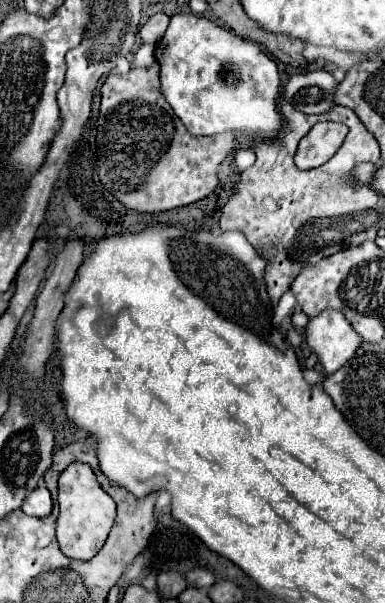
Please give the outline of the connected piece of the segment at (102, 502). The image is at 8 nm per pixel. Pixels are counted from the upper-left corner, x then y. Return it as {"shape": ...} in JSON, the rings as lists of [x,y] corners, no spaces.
{"shape":[[[71,463],[59,477],[59,517],[57,517],[57,543],[63,555],[77,559],[77,561],[89,561],[93,559],[115,521],[115,501],[99,487],[93,471],[85,463]]]}

